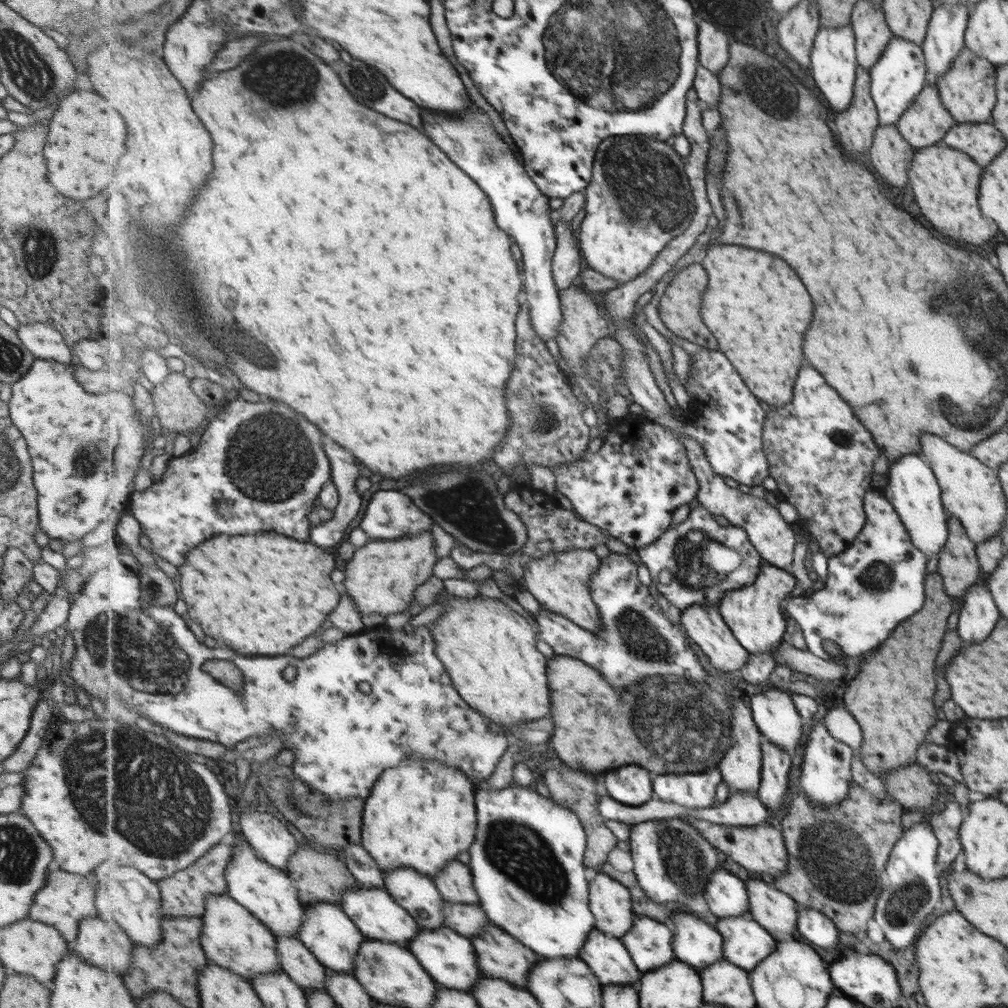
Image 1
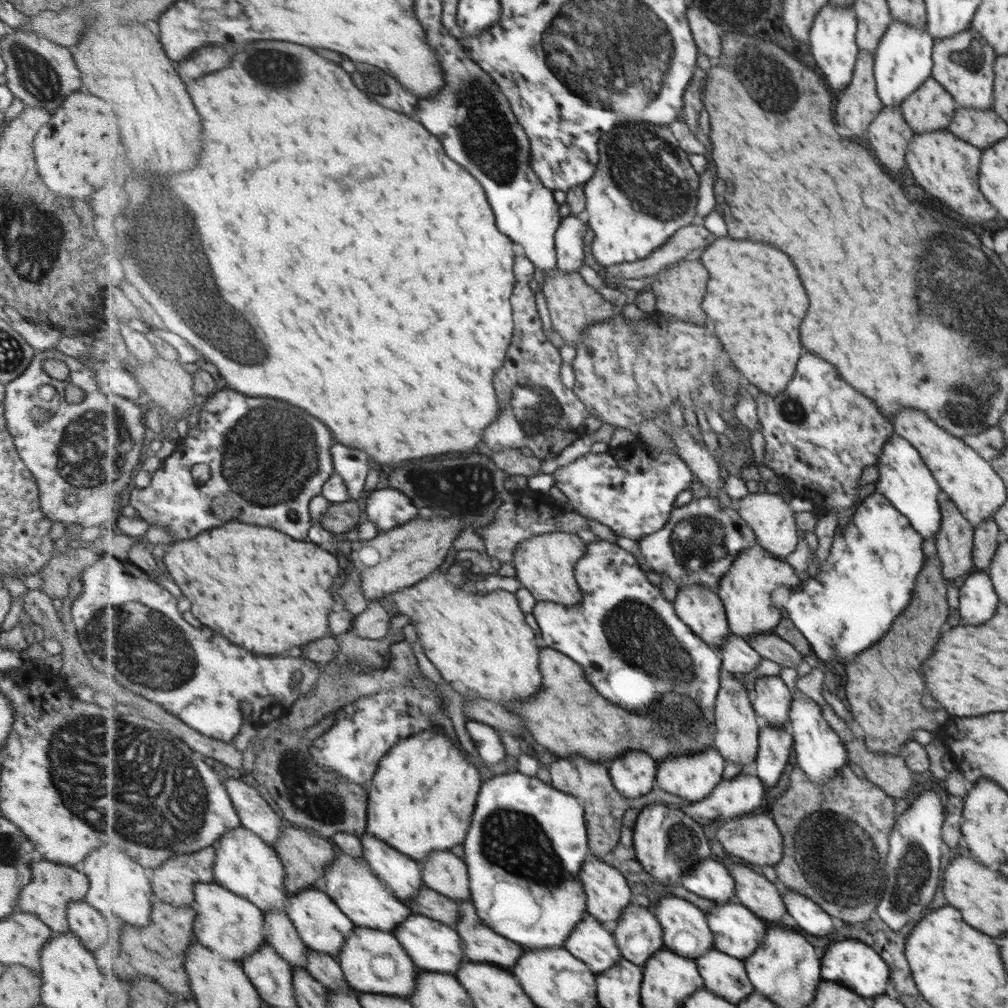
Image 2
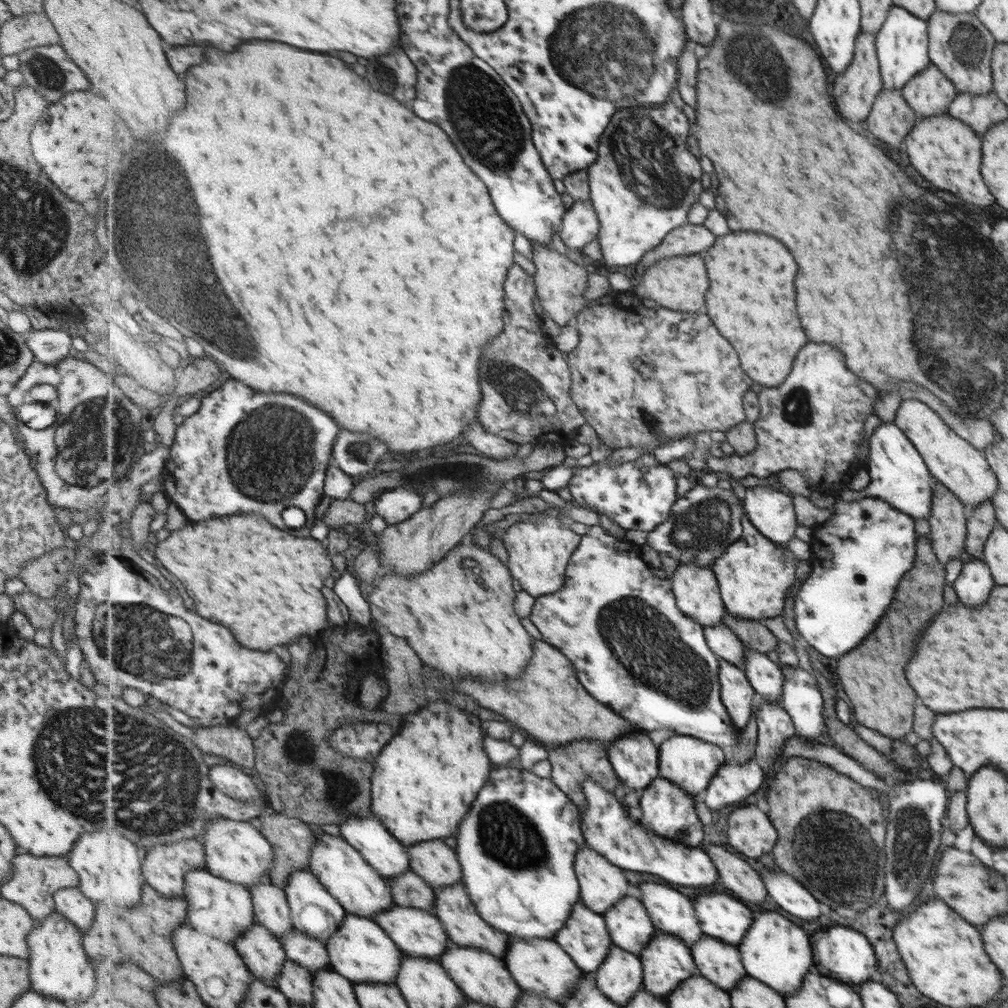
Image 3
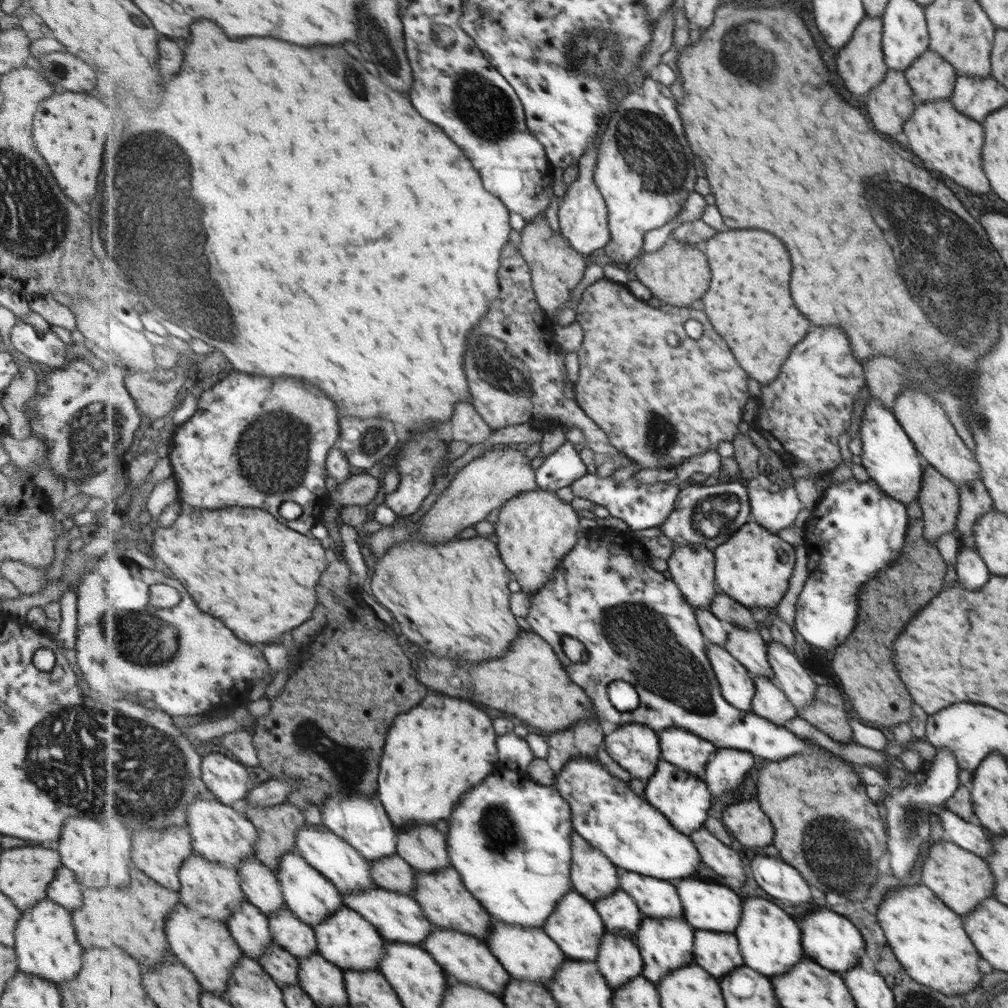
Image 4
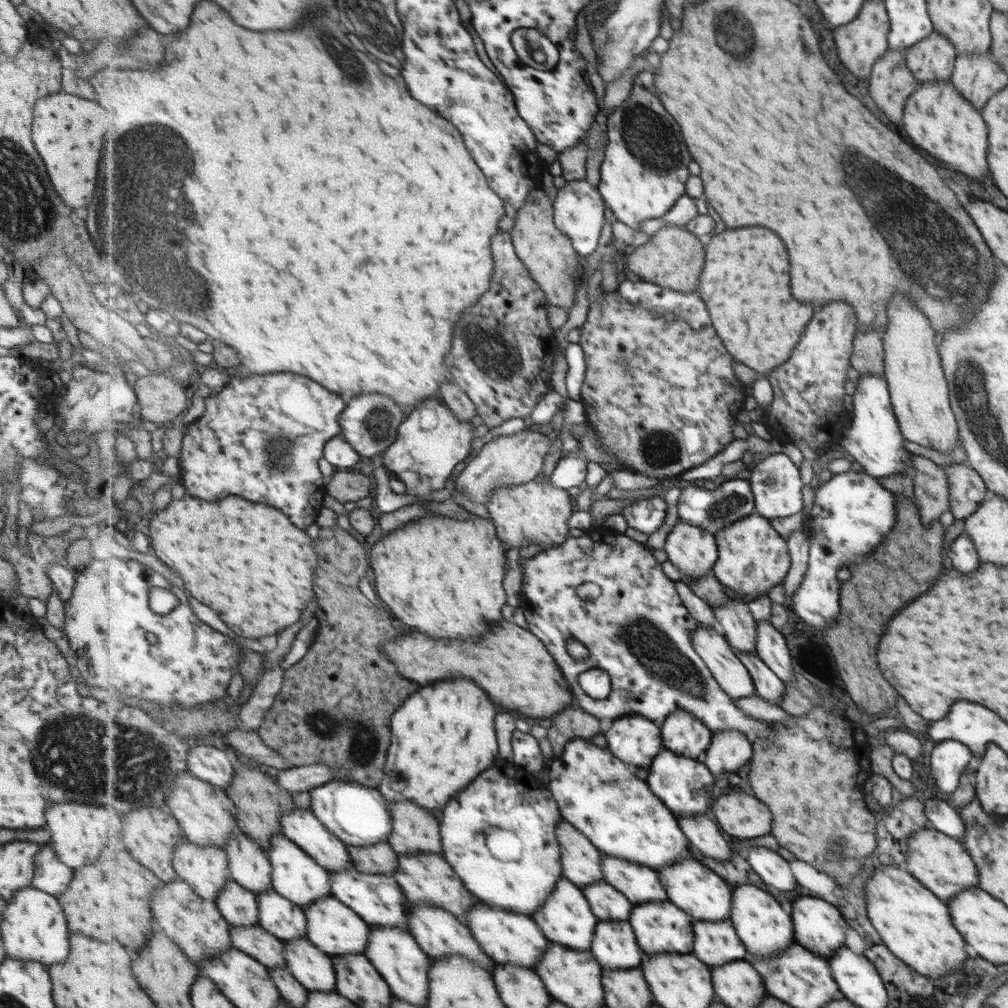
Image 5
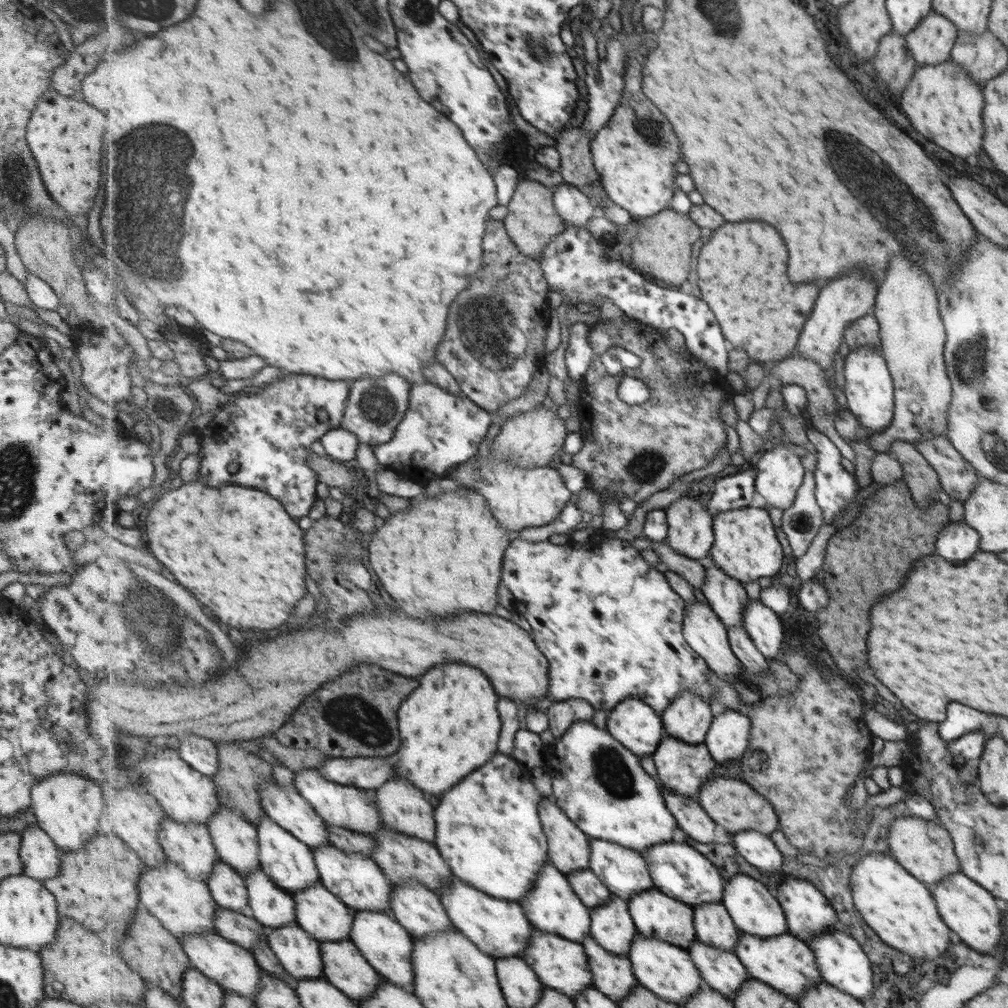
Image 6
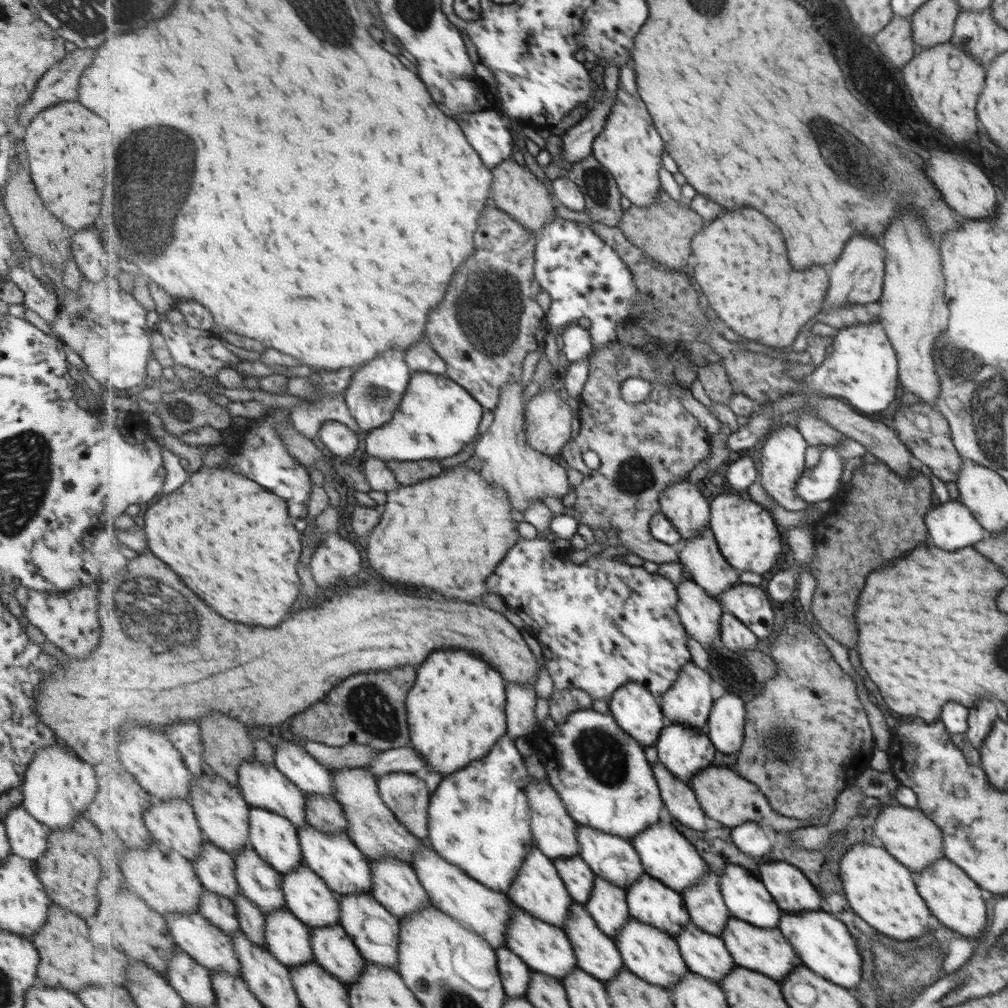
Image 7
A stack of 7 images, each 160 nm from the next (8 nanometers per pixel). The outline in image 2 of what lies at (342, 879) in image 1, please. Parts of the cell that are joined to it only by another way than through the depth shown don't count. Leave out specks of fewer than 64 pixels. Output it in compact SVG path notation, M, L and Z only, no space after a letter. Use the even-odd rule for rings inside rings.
M293 825L282 828L279 843L274 846L274 849L282 858L286 868L285 889L291 896L307 888L322 887L324 872L331 863L334 863L337 856L335 848L331 846L330 838L324 838L313 830L301 829Z

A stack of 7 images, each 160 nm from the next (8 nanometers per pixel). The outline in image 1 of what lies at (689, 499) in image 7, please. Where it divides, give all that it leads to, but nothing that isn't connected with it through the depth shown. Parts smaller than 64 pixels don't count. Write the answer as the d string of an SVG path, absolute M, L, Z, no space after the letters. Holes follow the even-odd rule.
M695 603L693 606L689 606L685 612L682 612L681 626L687 632L689 638L710 658L713 668L721 672L739 675L741 668L745 668L744 664L751 658L749 650L741 645L741 642L725 623L720 609L715 608L715 605Z

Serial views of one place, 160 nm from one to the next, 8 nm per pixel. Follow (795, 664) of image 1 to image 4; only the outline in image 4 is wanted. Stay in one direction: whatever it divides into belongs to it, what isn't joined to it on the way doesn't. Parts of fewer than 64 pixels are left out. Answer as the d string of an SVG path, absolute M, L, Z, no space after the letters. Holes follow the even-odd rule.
M719 589L711 606L710 610L725 624L758 631L759 626L753 618L753 612L726 592Z

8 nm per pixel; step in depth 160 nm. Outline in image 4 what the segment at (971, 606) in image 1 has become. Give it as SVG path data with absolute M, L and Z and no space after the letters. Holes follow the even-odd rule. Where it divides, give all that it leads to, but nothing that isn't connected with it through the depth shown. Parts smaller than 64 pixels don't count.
M961 544L958 547L954 568L957 582L961 582L961 586L967 590L975 590L975 588L983 586L989 578L989 572L981 557L975 550Z

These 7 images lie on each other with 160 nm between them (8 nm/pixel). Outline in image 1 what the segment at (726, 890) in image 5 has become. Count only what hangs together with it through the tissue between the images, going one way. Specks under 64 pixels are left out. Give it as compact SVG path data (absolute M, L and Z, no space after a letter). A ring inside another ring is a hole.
M751 913L719 918L716 929L724 936L724 958L755 971L776 950L776 941Z

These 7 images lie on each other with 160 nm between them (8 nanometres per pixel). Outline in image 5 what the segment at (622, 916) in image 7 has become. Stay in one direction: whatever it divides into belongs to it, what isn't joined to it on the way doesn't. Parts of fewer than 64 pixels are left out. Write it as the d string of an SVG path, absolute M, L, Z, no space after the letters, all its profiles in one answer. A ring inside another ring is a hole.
M601 920L592 942L592 953L603 969L641 968L644 954L630 921Z

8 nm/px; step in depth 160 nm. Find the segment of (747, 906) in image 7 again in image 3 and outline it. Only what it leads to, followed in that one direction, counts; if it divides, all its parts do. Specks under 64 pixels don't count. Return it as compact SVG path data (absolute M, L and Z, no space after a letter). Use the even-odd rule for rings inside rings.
M761 912L755 914L752 928L745 935L744 942L738 947L744 967L754 979L769 984L775 992L792 995L791 992L801 988L801 984L813 964L812 948L809 948L810 940L807 940L805 932L779 916L777 912Z

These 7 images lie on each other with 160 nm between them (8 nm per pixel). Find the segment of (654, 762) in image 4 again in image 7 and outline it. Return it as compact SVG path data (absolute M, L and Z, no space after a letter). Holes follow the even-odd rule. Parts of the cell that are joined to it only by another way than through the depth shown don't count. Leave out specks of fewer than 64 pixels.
M627 683L619 688L609 700L609 710L621 728L634 736L644 747L655 746L668 723L661 701L641 683Z

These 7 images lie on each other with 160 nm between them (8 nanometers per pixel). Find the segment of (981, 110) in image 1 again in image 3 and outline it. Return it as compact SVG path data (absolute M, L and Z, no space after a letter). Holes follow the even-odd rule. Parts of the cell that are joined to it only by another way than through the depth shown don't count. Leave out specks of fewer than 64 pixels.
M935 9L927 18L928 59L952 83L959 93L989 92L991 90L990 56L993 35L974 13L951 14Z

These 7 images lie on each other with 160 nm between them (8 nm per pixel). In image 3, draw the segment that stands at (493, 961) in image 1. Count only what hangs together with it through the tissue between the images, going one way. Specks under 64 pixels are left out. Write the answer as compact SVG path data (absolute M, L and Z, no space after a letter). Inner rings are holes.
M463 882L451 887L439 887L439 890L435 888L435 894L436 905L433 912L443 921L453 943L461 947L475 946L475 948L481 948L481 950L489 950L489 952L493 952L495 956L501 956L501 958L507 954L507 948L509 948L507 938L509 938L509 935L506 932L498 931L480 915Z

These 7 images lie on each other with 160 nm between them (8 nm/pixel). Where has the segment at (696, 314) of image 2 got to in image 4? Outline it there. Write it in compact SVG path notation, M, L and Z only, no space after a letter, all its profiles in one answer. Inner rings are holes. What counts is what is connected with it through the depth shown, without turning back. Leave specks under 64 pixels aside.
M671 233L660 249L646 252L637 259L636 277L661 302L676 307L690 307L709 290L711 284L711 268L705 252L699 248L701 247L681 242Z

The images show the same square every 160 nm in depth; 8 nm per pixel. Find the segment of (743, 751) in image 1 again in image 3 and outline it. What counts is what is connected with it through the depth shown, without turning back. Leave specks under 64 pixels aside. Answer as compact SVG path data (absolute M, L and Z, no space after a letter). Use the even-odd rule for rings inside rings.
M723 658L720 659L720 663L722 700L741 732L753 716L753 698L757 692L749 682L744 669Z

